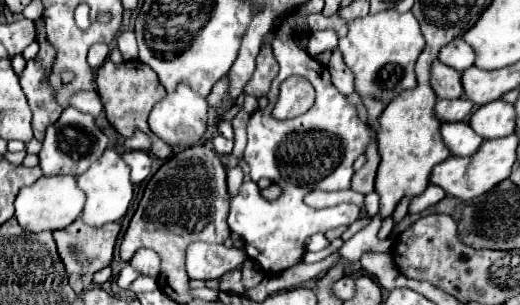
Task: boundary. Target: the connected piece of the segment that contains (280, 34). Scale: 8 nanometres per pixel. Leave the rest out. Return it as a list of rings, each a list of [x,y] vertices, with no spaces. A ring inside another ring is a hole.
[[[295,16],[285,18],[275,30],[275,38],[271,40],[273,54],[281,70],[271,84],[271,92],[267,96],[269,106],[259,108],[249,118],[249,140],[245,148],[245,160],[251,168],[251,182],[243,182],[241,190],[231,199],[227,218],[231,232],[237,232],[245,240],[247,256],[257,260],[259,266],[271,274],[283,272],[303,260],[307,236],[317,232],[325,234],[327,230],[351,224],[361,216],[359,206],[353,204],[337,204],[331,208],[315,210],[309,208],[303,198],[311,190],[329,192],[349,188],[353,178],[353,162],[365,152],[365,146],[373,136],[367,124],[357,118],[357,110],[347,102],[347,98],[339,94],[335,86],[331,86],[329,70],[295,44],[295,26]],[[293,74],[303,76],[313,84],[317,100],[309,108],[309,112],[293,120],[277,120],[271,116],[271,112],[279,96],[279,86],[285,78]],[[259,178],[269,178],[271,182],[275,182],[281,188],[281,196],[271,201],[261,198],[259,188],[255,184]]]

